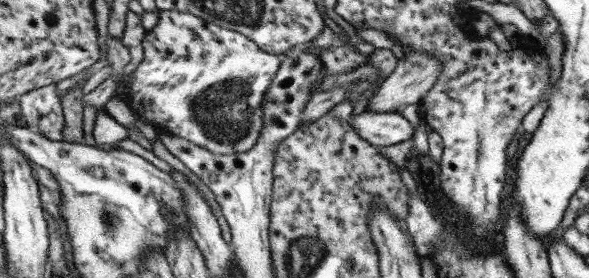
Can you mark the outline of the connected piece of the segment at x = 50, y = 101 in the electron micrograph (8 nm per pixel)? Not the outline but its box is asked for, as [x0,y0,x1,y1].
[19,84,64,141]

